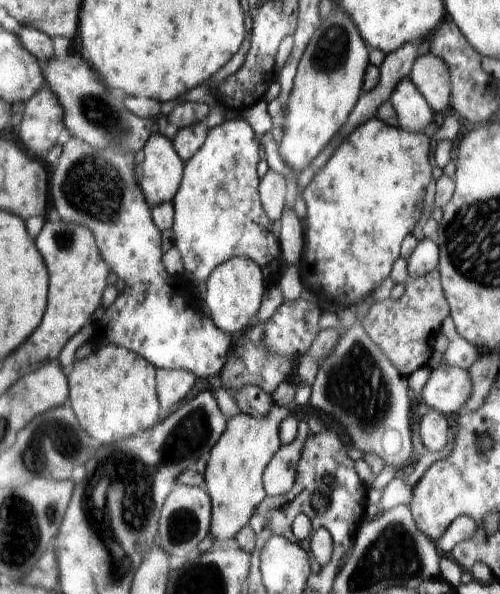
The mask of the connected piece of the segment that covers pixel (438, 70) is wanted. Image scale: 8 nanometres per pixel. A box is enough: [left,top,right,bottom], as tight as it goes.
[408,54,451,117]

